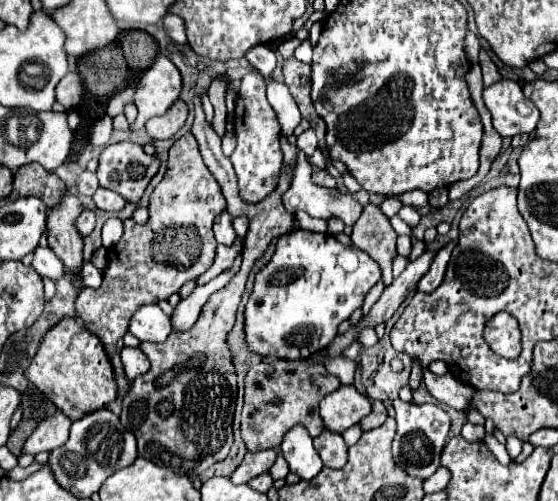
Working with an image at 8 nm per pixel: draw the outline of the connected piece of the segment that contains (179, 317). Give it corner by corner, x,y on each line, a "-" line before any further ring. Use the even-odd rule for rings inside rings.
230,269
230,271
222,273
222,275
218,275
216,279
212,279
210,283
198,285
186,299
182,299
178,303
178,307
174,309
174,313
172,313
172,329
178,329
178,331
190,329
196,323
196,319
198,319
198,315
202,311
202,305
210,299
212,293
222,289
222,285
226,285
232,275
234,273

